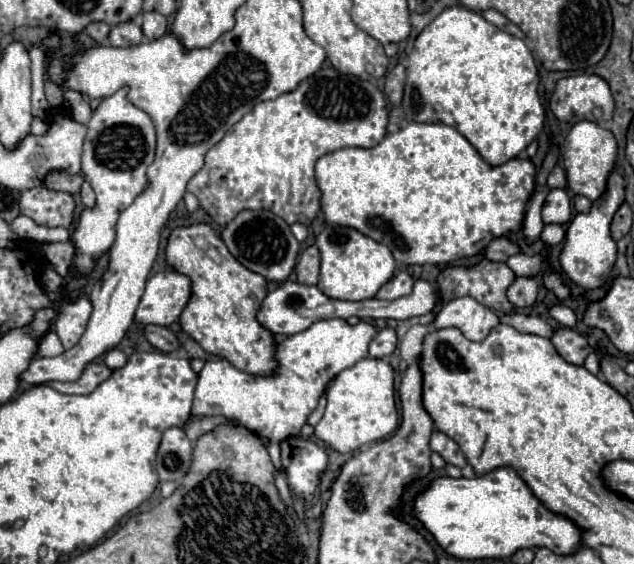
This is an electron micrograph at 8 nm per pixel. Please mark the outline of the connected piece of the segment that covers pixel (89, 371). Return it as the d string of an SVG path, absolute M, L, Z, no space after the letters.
M89 363L79 381L73 381L73 383L51 381L51 383L47 383L47 385L51 385L53 389L57 389L57 391L61 391L61 393L89 395L89 393L93 393L103 381L107 381L107 379L111 377L111 373L113 373L113 371L111 371L105 363Z

